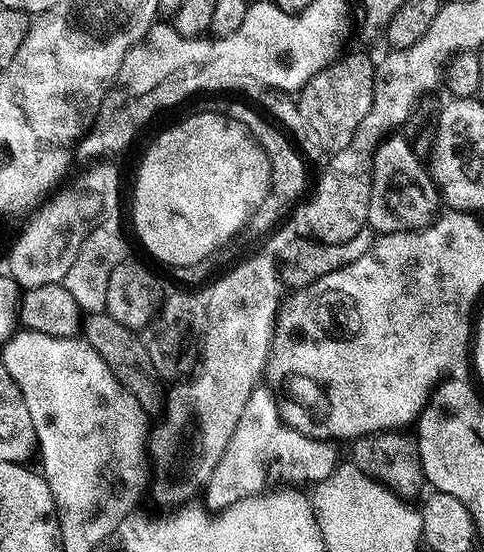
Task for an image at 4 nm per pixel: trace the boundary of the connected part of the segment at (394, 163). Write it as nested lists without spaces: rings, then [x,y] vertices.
[[[389,135],[381,141],[372,164],[368,225],[382,235],[427,229],[442,209],[440,190],[432,180],[429,166],[420,162],[407,136],[396,136],[400,135]]]

